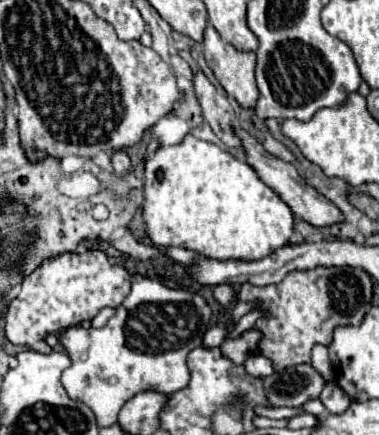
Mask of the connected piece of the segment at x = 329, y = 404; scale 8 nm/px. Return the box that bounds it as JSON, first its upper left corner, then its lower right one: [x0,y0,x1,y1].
[320,381,350,415]

